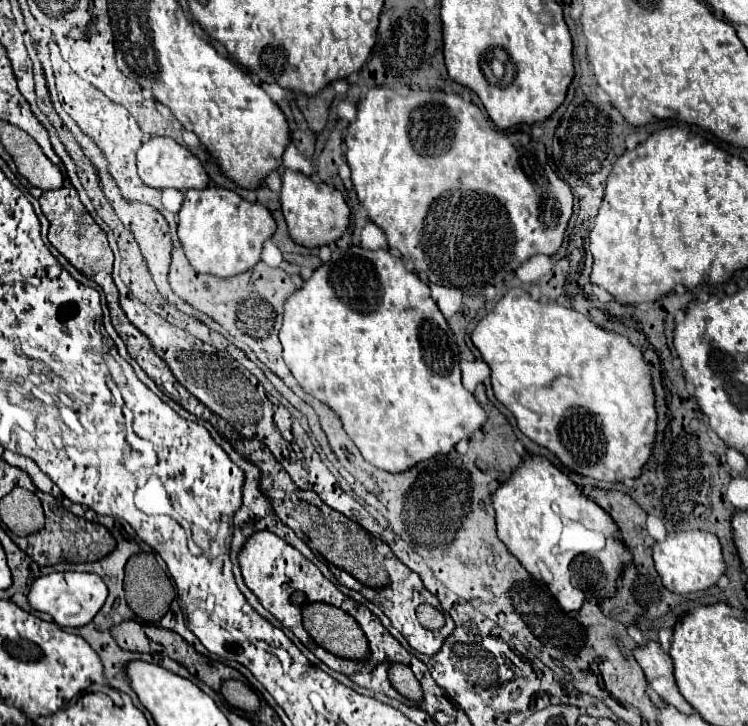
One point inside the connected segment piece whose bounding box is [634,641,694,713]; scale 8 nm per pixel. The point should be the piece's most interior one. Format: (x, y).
(655, 662)

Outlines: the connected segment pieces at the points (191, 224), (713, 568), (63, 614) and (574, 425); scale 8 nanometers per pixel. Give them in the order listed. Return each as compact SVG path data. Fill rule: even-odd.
M224 187L188 189L178 211L178 237L190 265L198 273L232 277L252 269L260 261L262 243L270 239L274 231L276 223L266 207L250 203Z
M700 529L672 531L666 535L666 539L656 541L652 551L654 551L656 571L662 577L664 587L670 589L672 593L692 593L692 591L708 589L716 585L718 577L724 575L726 569L718 537L714 533L700 531Z
M50 573L38 577L28 593L28 603L32 609L52 615L60 627L82 627L90 623L102 609L108 597L108 589L100 575L94 573Z
M514 287L478 321L472 331L472 343L492 369L496 399L512 411L518 429L528 439L548 447L570 471L584 477L622 481L640 475L654 445L656 409L650 369L628 337L600 329L594 321L564 305L534 301L528 291Z

